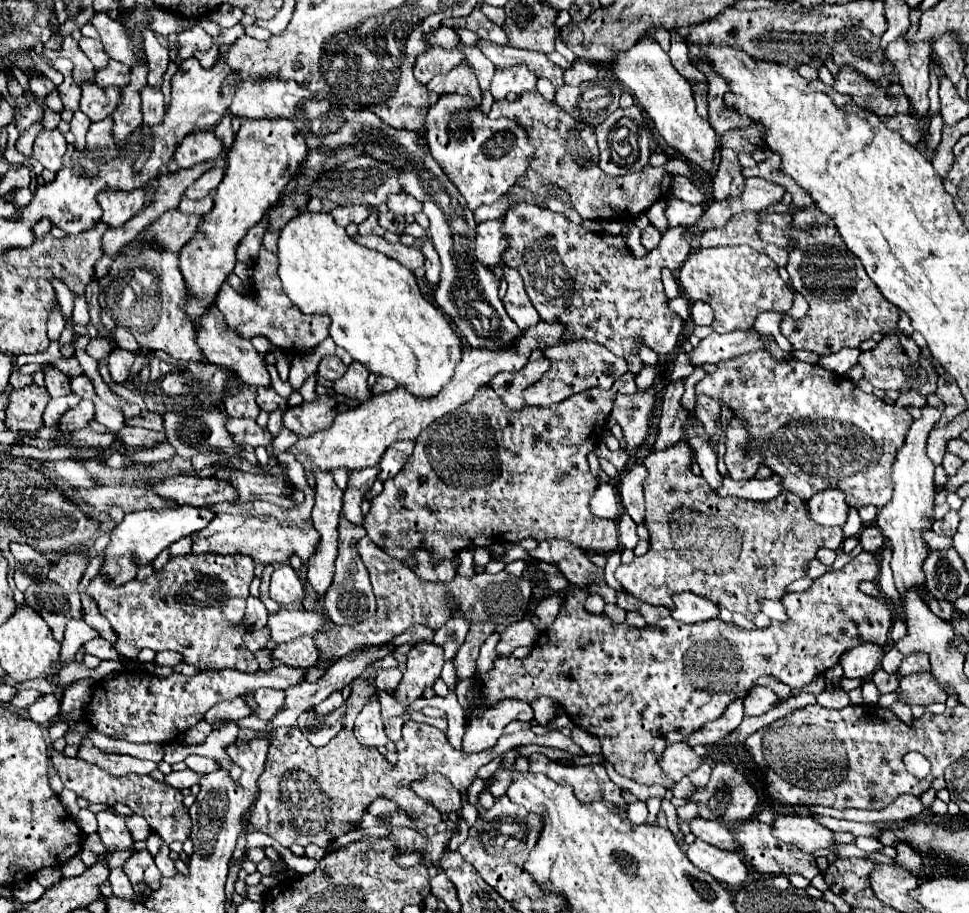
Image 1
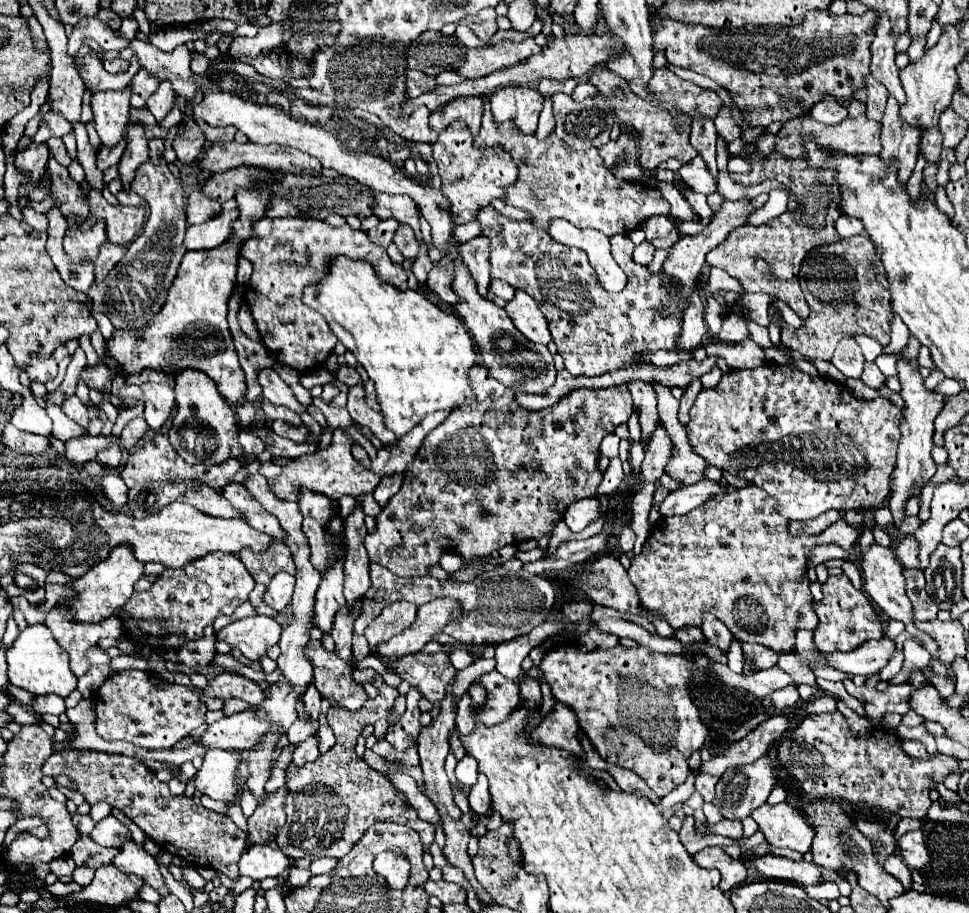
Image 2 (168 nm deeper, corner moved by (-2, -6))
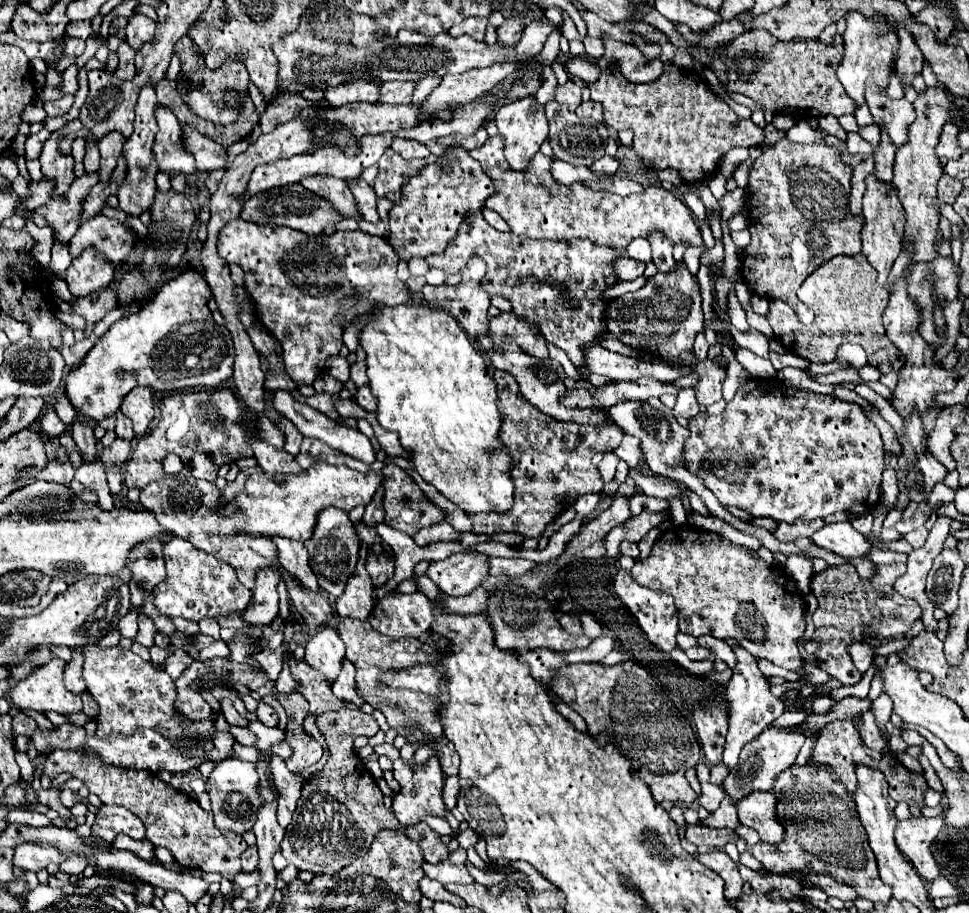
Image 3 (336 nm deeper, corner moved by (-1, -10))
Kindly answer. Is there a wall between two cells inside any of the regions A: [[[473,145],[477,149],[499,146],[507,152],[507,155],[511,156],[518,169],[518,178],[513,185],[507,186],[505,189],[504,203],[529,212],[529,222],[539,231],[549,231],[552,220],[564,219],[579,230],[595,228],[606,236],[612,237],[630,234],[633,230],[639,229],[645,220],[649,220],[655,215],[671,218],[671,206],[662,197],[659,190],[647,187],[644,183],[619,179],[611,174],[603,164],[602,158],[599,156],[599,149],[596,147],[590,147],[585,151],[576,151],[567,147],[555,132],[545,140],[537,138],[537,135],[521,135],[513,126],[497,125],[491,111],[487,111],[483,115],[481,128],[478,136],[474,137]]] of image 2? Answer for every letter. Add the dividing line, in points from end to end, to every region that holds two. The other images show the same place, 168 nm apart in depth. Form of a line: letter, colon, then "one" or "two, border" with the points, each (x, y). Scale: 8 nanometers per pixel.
A: one

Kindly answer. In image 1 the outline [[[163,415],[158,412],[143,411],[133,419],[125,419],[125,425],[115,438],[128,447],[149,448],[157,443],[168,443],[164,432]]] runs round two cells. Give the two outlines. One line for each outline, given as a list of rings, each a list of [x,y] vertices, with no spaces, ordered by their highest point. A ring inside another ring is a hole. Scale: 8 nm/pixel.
[[[143,411],[141,415],[133,419],[125,419],[125,425],[147,428],[152,431],[164,431],[163,415],[158,412]]]
[[[124,425],[115,438],[128,447],[149,448],[157,443],[168,443],[164,431],[152,431],[147,428]]]

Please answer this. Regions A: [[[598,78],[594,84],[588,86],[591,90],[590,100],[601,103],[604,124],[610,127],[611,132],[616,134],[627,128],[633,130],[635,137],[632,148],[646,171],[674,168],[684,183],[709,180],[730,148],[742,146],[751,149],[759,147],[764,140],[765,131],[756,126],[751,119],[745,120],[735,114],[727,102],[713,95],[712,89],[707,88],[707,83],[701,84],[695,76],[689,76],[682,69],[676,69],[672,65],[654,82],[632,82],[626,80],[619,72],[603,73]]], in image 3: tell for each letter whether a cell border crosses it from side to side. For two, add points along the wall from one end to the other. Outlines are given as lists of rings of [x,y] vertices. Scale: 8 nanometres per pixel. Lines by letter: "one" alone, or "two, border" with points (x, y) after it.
A: one

